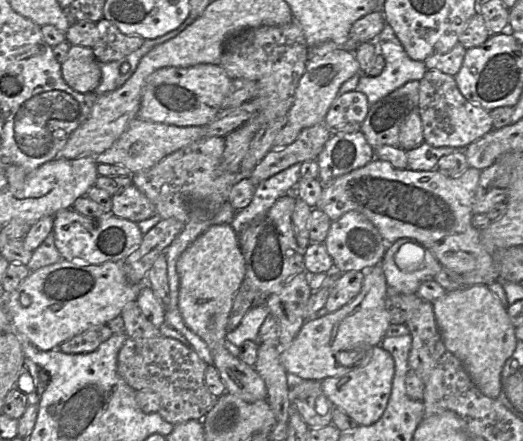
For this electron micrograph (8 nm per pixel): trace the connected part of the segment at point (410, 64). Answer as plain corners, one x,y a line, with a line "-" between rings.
389,24
372,43
385,59
384,70
376,77
362,75
355,90
366,95
370,106
407,82
420,81
427,72
424,62
407,55

